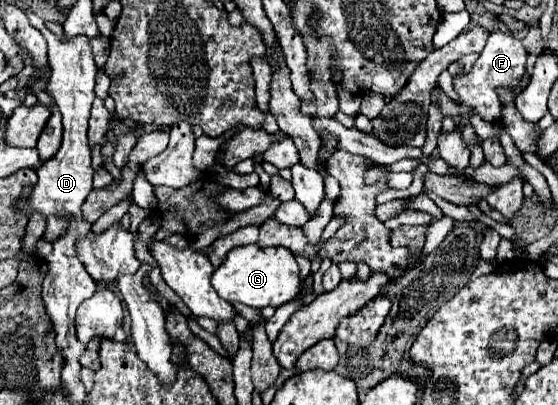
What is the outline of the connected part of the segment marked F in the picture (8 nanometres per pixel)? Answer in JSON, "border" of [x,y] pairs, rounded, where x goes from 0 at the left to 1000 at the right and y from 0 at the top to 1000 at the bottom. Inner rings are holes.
{"border":[[[882,79],[871,119],[860,128],[857,148],[849,153],[846,173],[832,188],[814,193],[814,222],[824,237],[821,252],[806,247],[803,232],[796,232],[789,222],[789,212],[781,212],[774,222],[774,257],[781,257],[781,267],[792,277],[792,286],[806,286],[817,306],[817,316],[828,326],[828,346],[835,351],[835,360],[846,370],[857,356],[857,336],[853,321],[842,301],[846,281],[857,281],[864,296],[878,301],[878,296],[892,296],[900,286],[900,247],[892,232],[892,217],[910,217],[914,227],[928,227],[932,207],[935,207],[935,188],[943,178],[943,123],[935,114],[935,104],[928,94],[921,94],[918,84],[900,84],[900,79]]]}

